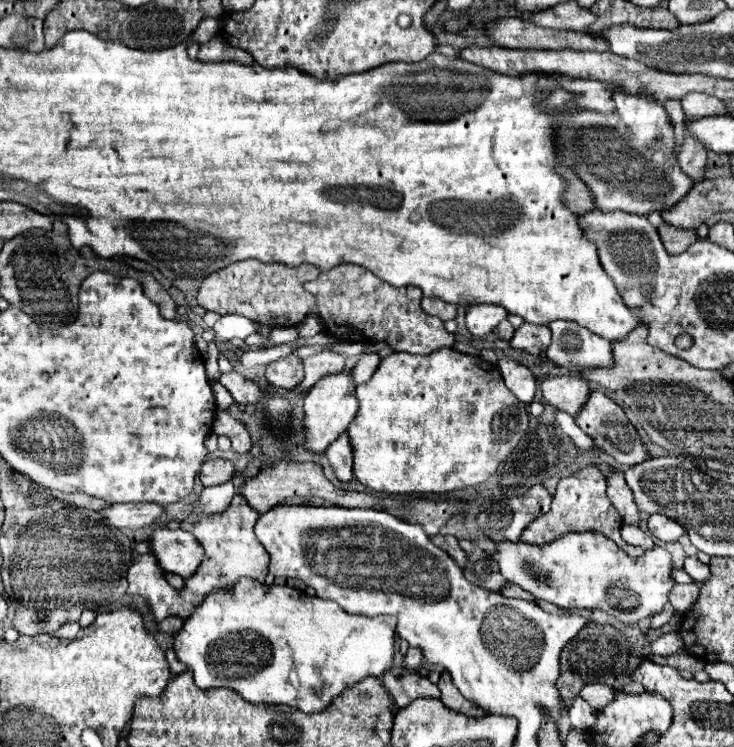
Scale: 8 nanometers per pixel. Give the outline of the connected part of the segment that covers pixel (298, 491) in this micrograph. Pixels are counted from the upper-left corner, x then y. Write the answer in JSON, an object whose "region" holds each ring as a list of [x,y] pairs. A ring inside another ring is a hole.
{"region":[[[276,462],[274,466],[270,468],[262,468],[256,476],[248,478],[242,488],[240,488],[240,494],[246,498],[246,502],[256,508],[256,512],[266,512],[268,508],[274,508],[276,504],[282,504],[286,498],[292,498],[292,496],[302,496],[302,498],[322,498],[322,500],[328,500],[332,504],[338,504],[338,506],[346,506],[350,508],[350,492],[348,490],[338,490],[334,488],[322,468],[318,464],[312,464],[312,462]]]}

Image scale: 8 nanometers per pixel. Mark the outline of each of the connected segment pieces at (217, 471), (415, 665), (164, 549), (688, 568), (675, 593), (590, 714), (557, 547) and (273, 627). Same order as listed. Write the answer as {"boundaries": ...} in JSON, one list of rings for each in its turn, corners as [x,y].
{"boundaries":[[[[210,458],[202,464],[200,468],[200,482],[204,486],[216,486],[216,484],[224,484],[228,482],[232,476],[234,476],[236,468],[230,460],[224,460],[224,458]]],[[[410,648],[404,660],[406,660],[406,666],[408,666],[410,670],[418,670],[418,668],[424,664],[424,656],[420,654],[420,648]]],[[[166,526],[154,528],[148,544],[158,566],[182,578],[192,576],[204,558],[202,546],[184,530],[168,530]]],[[[686,558],[682,568],[684,568],[684,572],[686,572],[696,584],[698,584],[698,582],[704,582],[704,578],[708,578],[708,574],[710,574],[708,566],[702,564],[702,562],[698,562],[696,558]]],[[[676,584],[670,592],[670,604],[678,612],[686,612],[698,598],[698,586],[694,584]]],[[[576,696],[572,700],[568,714],[570,714],[572,728],[578,728],[578,730],[590,730],[592,724],[596,722],[596,712],[580,696]]],[[[574,532],[566,534],[546,546],[532,546],[532,544],[512,544],[512,542],[502,542],[498,544],[496,554],[492,558],[498,562],[502,576],[508,582],[518,584],[526,592],[530,592],[536,598],[548,600],[560,608],[568,610],[604,610],[610,616],[618,618],[624,624],[636,624],[646,616],[654,616],[664,610],[668,602],[668,592],[674,586],[670,578],[670,568],[672,568],[672,556],[664,548],[650,548],[640,556],[638,560],[632,560],[626,552],[622,552],[612,540],[608,540],[602,534],[596,532]]],[[[242,578],[232,590],[220,588],[194,608],[182,630],[174,634],[174,650],[194,674],[198,688],[230,688],[252,704],[282,704],[312,714],[328,708],[340,692],[366,676],[382,676],[392,668],[394,628],[394,616],[354,616],[332,600],[308,596],[290,586],[266,586]]]]}

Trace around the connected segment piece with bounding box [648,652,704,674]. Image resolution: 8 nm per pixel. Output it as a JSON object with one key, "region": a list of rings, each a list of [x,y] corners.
{"region":[[[676,652],[676,654],[672,654],[672,656],[654,656],[654,654],[650,654],[648,658],[650,658],[652,662],[656,662],[656,664],[672,666],[672,668],[678,670],[678,672],[686,670],[686,672],[694,674],[694,672],[698,672],[698,670],[704,668],[704,660],[694,658],[694,656],[688,654],[688,652]]]}

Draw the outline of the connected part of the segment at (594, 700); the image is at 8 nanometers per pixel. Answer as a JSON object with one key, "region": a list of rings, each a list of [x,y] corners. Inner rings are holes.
{"region":[[[586,684],[580,692],[580,696],[594,708],[594,710],[600,710],[604,708],[604,704],[610,704],[612,702],[612,696],[616,694],[616,688],[614,686],[608,686],[608,684]]]}

